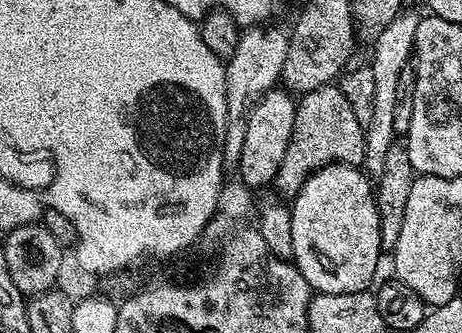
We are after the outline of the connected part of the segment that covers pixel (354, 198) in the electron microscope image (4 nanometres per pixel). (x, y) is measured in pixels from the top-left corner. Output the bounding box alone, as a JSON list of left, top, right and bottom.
[290,163,382,295]

